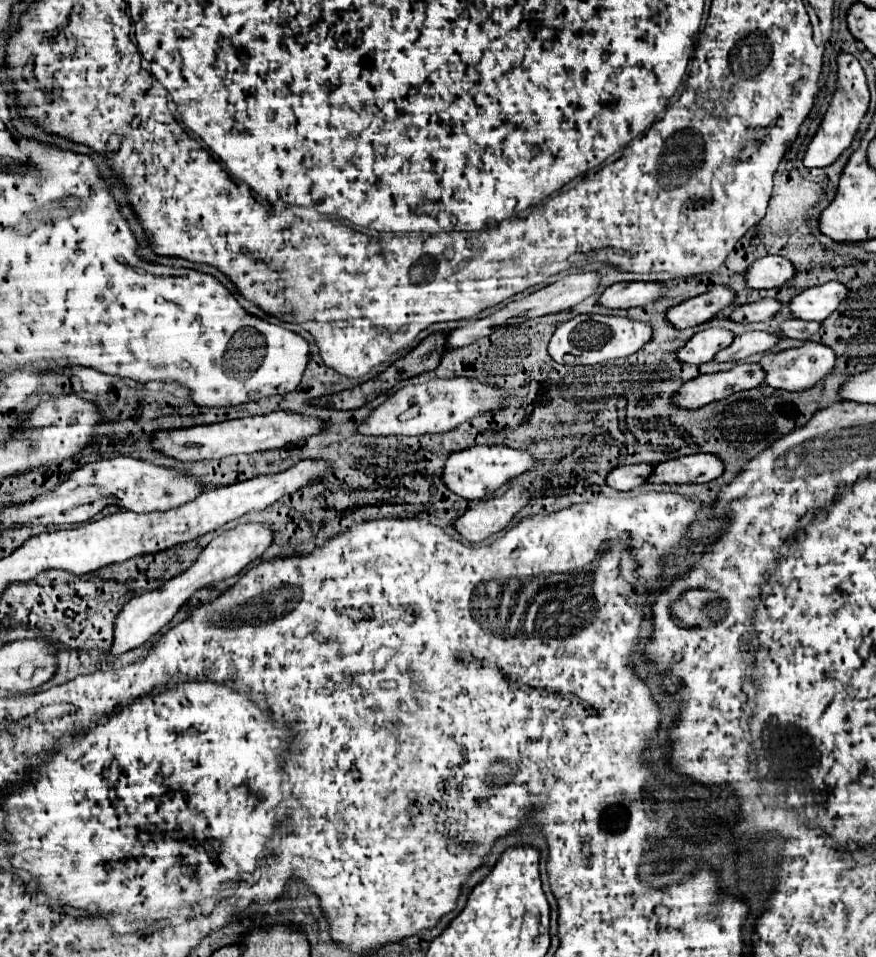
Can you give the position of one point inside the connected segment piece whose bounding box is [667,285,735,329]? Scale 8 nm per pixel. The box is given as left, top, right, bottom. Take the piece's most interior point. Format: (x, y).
(703, 307)

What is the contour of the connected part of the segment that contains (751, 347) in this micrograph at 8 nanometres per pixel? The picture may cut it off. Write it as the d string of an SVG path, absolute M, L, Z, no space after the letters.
M749 331L749 333L735 337L735 341L729 345L729 349L719 351L715 361L741 361L755 353L767 353L779 341L781 341L779 335L773 335L767 331Z

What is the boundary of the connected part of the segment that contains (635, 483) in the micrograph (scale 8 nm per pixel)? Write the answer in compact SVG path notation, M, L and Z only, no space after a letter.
M637 463L637 465L621 465L615 467L607 475L607 485L617 491L629 491L645 485L647 477L651 475L653 465L651 463Z

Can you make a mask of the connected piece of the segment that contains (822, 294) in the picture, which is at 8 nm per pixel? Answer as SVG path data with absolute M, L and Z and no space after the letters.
M829 281L829 283L811 287L803 293L799 293L791 301L791 311L799 319L821 323L839 307L839 303L845 297L847 297L847 287L839 281Z

